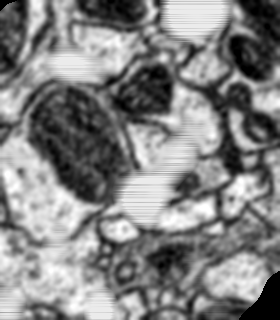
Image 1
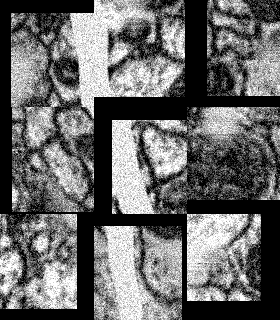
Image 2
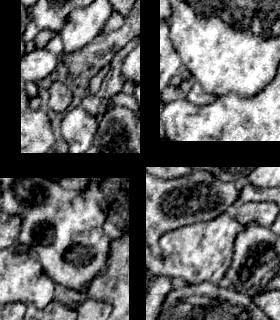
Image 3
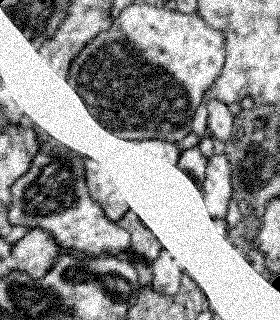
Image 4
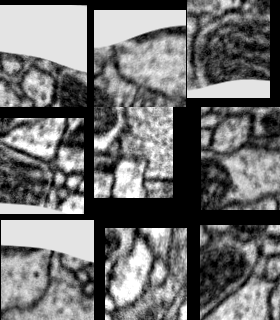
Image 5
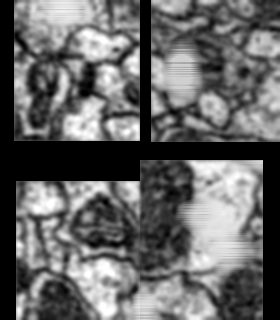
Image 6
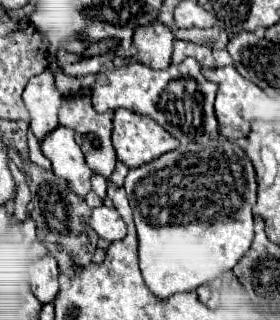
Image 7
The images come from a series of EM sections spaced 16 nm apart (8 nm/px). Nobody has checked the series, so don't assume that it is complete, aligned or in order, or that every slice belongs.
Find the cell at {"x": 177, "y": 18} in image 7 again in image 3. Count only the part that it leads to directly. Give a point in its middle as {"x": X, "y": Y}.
{"x": 271, "y": 174}

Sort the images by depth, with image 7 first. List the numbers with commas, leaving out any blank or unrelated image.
7, 6, 4, 1, 2, 5, 3

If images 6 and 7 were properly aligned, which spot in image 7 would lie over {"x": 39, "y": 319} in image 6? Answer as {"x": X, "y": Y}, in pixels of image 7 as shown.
{"x": 276, "y": 40}

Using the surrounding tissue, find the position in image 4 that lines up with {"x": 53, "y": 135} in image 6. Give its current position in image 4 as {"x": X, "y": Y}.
{"x": 66, "y": 254}

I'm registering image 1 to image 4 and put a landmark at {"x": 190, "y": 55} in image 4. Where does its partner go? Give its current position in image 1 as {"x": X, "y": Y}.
{"x": 50, "y": 209}

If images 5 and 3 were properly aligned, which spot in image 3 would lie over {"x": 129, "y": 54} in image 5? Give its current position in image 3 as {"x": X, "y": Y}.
{"x": 183, "y": 23}

